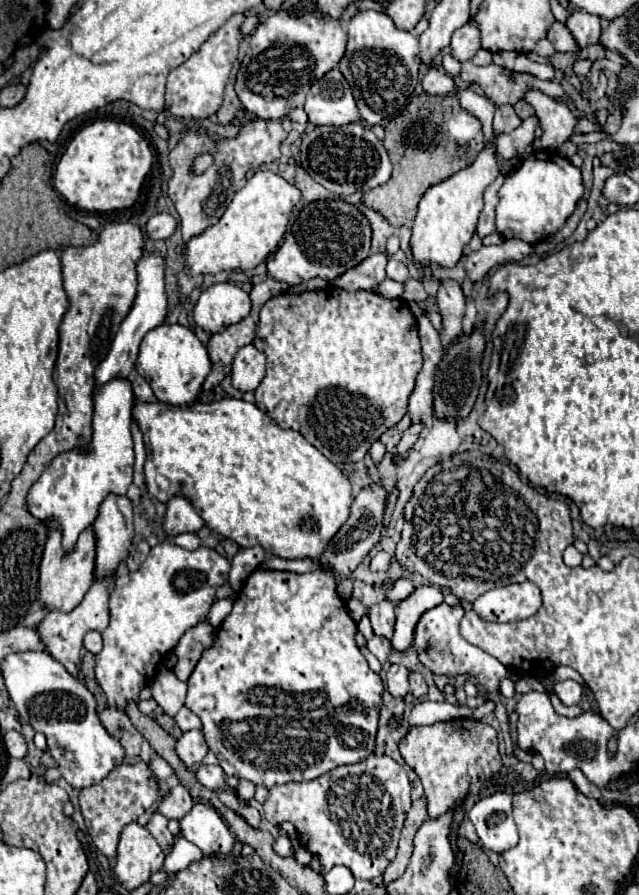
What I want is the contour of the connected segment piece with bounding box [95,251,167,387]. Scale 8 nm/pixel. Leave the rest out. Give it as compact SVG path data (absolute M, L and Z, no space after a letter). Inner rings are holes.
M145 251L143 257L137 263L137 297L133 301L133 307L129 311L129 315L123 319L113 345L109 349L109 355L103 359L103 363L97 367L95 377L97 377L97 387L103 385L105 381L113 379L113 377L127 377L131 373L131 369L135 367L137 361L137 351L139 351L139 343L145 337L145 333L157 325L161 325L165 321L167 315L167 295L165 295L165 259L161 255L161 251Z

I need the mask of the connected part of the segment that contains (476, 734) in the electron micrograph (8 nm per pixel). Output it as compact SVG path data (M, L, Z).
M451 719L427 727L411 727L407 737L399 743L399 751L425 787L429 819L437 819L453 809L473 787L486 785L503 767L497 749L497 731L477 719Z

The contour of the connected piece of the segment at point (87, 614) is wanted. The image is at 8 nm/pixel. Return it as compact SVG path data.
M115 573L107 575L107 577L99 577L91 589L87 591L87 595L83 597L83 601L71 609L69 613L63 613L59 609L53 609L49 611L49 615L41 621L41 625L37 627L39 633L41 633L41 639L45 641L45 647L47 651L57 659L61 661L69 673L77 675L79 673L79 663L81 663L81 647L83 647L83 637L89 631L105 631L107 625L109 625L109 609L107 609L107 603L109 603L109 593L111 593L111 587L115 585Z

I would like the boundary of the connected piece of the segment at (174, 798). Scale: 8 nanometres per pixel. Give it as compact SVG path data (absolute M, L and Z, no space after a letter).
M177 785L177 787L171 787L169 793L157 803L155 811L165 815L167 819L183 819L191 807L193 807L193 801L189 791L183 785Z

